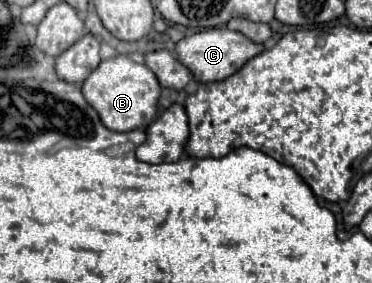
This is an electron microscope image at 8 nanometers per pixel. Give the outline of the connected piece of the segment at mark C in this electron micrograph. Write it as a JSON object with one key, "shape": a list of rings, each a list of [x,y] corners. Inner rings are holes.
{"shape":[[[215,27],[215,29],[191,33],[189,37],[183,37],[181,41],[177,41],[175,45],[177,59],[191,71],[193,79],[199,83],[213,83],[233,75],[233,71],[239,71],[253,55],[261,53],[263,49],[265,49],[263,45],[249,41],[245,35],[231,31],[227,27]]]}

